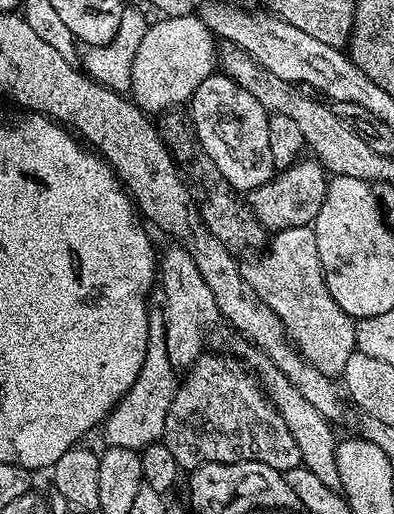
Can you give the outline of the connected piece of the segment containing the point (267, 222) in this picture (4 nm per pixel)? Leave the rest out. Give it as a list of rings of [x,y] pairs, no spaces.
[[[301,158],[289,168],[277,171],[269,184],[251,189],[246,201],[261,227],[273,233],[294,226],[312,226],[326,202],[329,179],[329,173],[325,172],[319,160]]]

